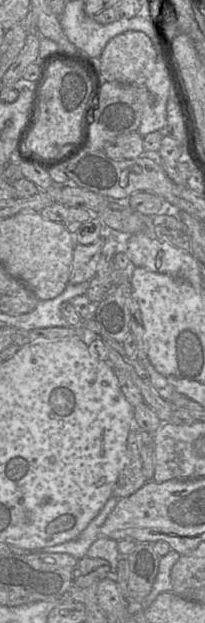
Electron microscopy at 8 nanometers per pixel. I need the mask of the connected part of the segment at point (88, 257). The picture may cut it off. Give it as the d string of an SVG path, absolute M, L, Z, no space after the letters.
M99 238L90 245L75 245L68 284L89 282L96 275L103 244L104 239Z

